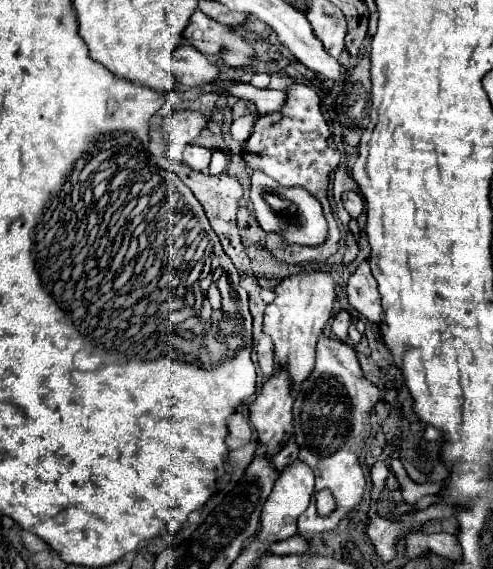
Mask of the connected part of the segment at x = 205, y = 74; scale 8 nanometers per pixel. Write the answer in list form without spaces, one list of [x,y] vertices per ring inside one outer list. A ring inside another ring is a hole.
[[[177,46],[171,54],[171,58],[155,56],[155,64],[167,70],[177,84],[183,88],[193,88],[205,82],[213,82],[219,76],[217,64],[209,62],[207,56],[203,56],[199,50],[191,46]]]

